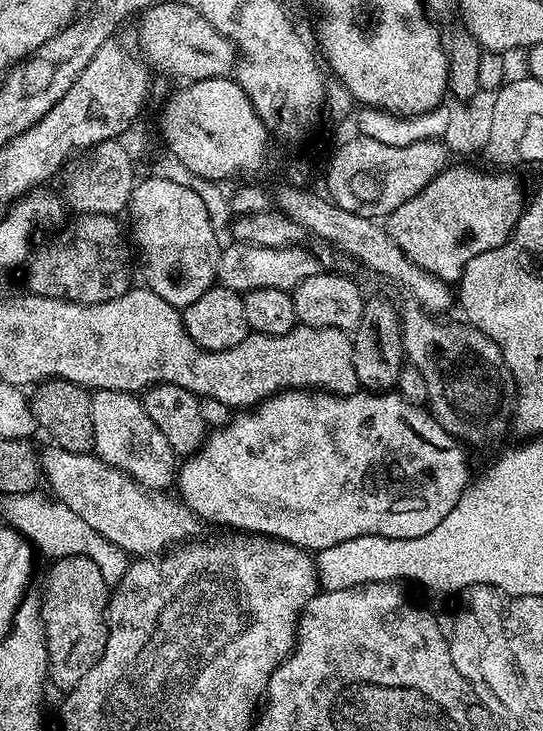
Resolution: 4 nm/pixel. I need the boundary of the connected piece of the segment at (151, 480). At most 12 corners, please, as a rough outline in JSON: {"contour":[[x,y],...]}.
{"contour":[[91,393],[95,455],[146,489],[171,489],[178,457],[143,399]]}

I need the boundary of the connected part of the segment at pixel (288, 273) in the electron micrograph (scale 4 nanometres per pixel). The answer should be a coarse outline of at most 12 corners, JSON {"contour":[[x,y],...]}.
{"contour":[[304,246],[221,247],[216,280],[291,292],[322,271]]}

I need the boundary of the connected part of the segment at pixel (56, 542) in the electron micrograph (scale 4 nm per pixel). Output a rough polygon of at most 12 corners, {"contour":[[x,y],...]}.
{"contour":[[40,490],[4,496],[3,519],[39,555],[88,557],[119,584],[128,553]]}

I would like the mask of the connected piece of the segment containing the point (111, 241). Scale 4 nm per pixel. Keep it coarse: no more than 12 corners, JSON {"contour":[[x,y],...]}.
{"contour":[[86,213],[27,261],[29,293],[110,302],[133,287],[115,215]]}

